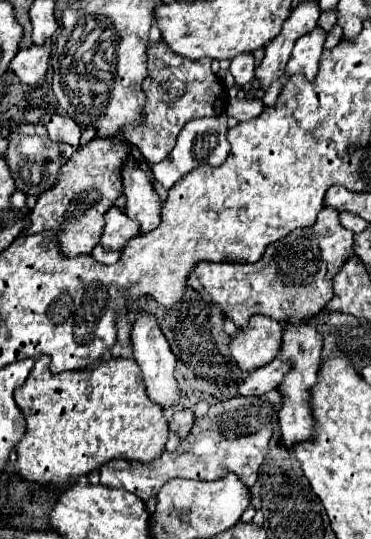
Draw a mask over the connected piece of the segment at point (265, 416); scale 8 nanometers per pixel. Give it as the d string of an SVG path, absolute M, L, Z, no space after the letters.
M275 387L261 397L233 397L209 407L207 415L197 419L191 433L181 441L175 451L163 451L153 463L139 463L127 459L115 459L99 469L100 484L110 488L123 488L141 499L149 499L161 491L161 487L175 477L185 479L217 479L225 471L233 471L251 487L257 479L259 465L267 455L271 433L277 425L277 413L281 409L281 391Z

